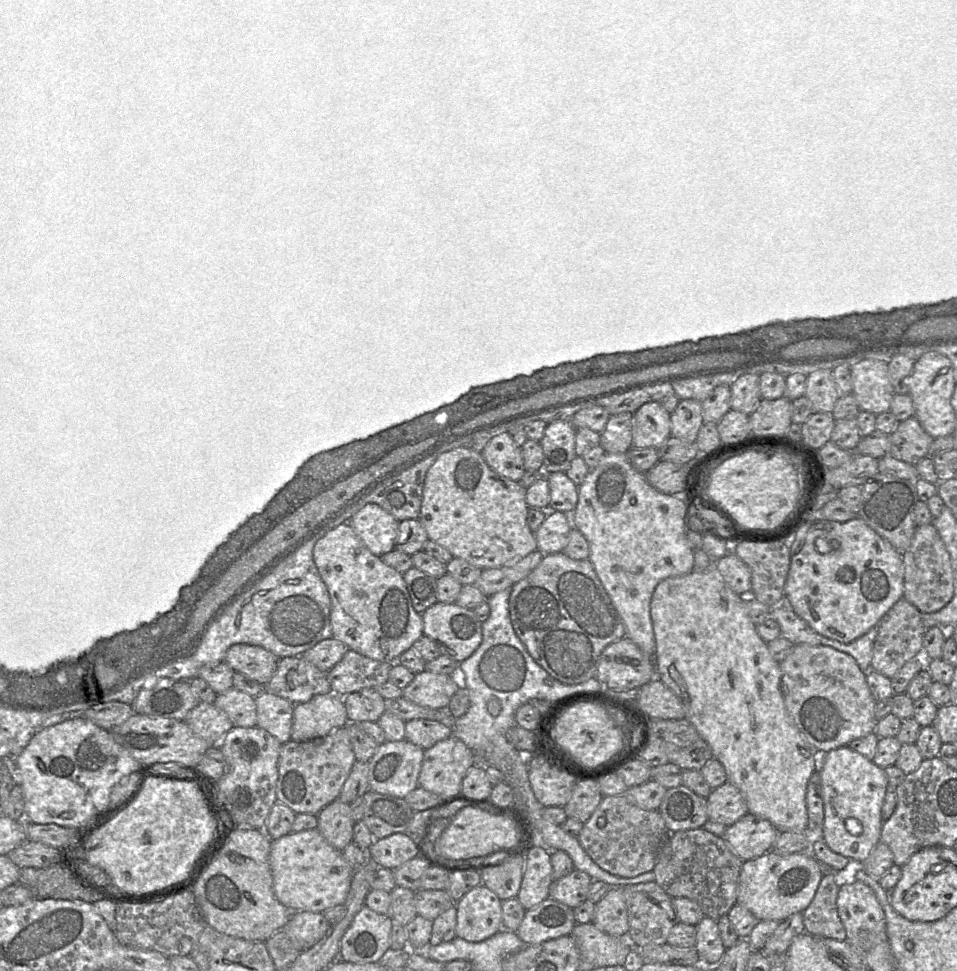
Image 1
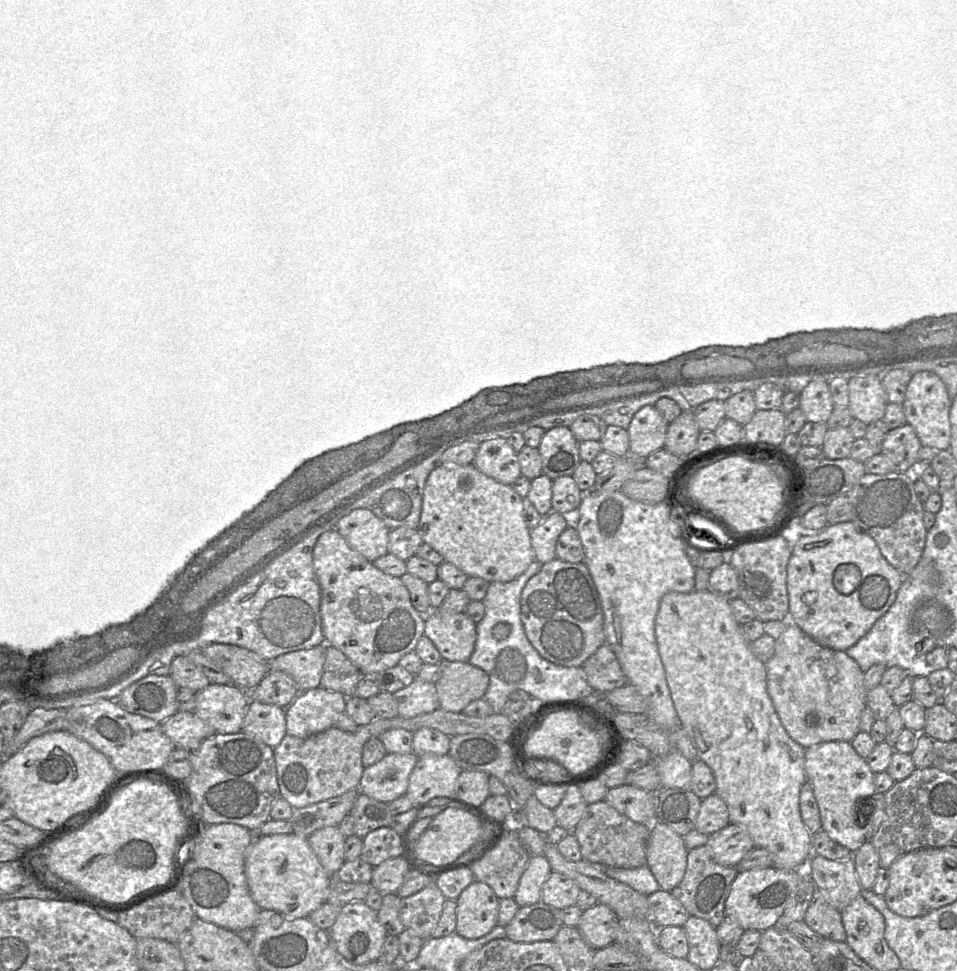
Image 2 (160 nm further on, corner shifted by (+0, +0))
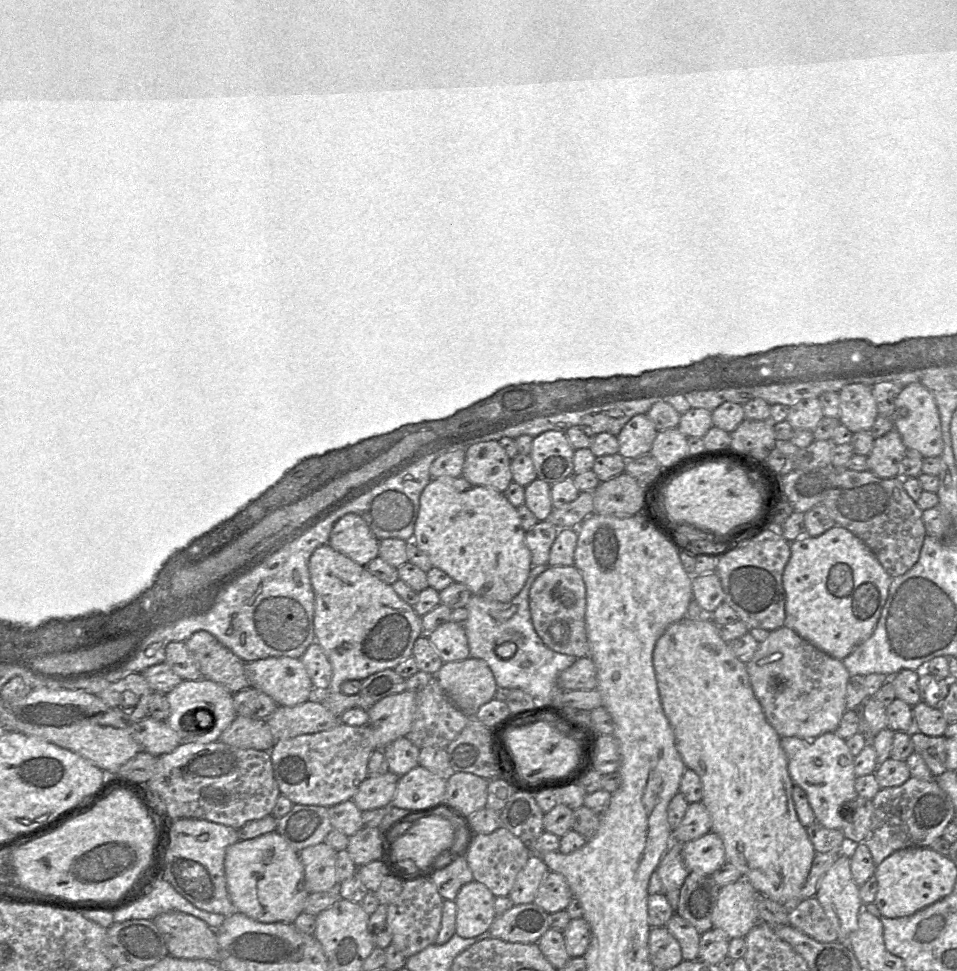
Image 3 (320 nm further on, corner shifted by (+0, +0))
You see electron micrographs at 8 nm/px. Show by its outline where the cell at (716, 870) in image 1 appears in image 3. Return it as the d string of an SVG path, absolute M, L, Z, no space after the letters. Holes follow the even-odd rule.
M689 872L680 888L679 903L676 913L691 923L699 934L703 934L713 928L712 914L717 902L719 887L711 875Z

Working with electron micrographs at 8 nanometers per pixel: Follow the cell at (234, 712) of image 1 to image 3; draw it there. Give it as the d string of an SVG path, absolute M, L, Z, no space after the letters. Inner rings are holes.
M183 679L181 683L179 683L172 691L167 693L166 696L170 705L170 715L166 719L166 722L174 731L179 734L182 742L210 743L218 741L223 731L229 727L229 725L237 716L233 705L233 694L221 684L218 684L211 680L200 679L193 681ZM199 711L208 711L214 717L214 726L211 731L207 733L195 732L186 728L186 723L189 724L193 722L193 716L195 716L196 722L196 717L200 715Z

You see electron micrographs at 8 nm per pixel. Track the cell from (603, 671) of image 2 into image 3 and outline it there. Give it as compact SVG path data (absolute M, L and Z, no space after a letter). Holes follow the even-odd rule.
M589 655L577 658L574 664L558 675L557 684L561 690L596 689L596 667L592 658Z

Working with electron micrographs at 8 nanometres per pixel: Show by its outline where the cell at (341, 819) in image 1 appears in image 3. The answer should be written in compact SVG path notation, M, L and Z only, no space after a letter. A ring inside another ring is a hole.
M325 842L304 848L299 857L305 871L305 884L309 892L337 889L337 851Z

